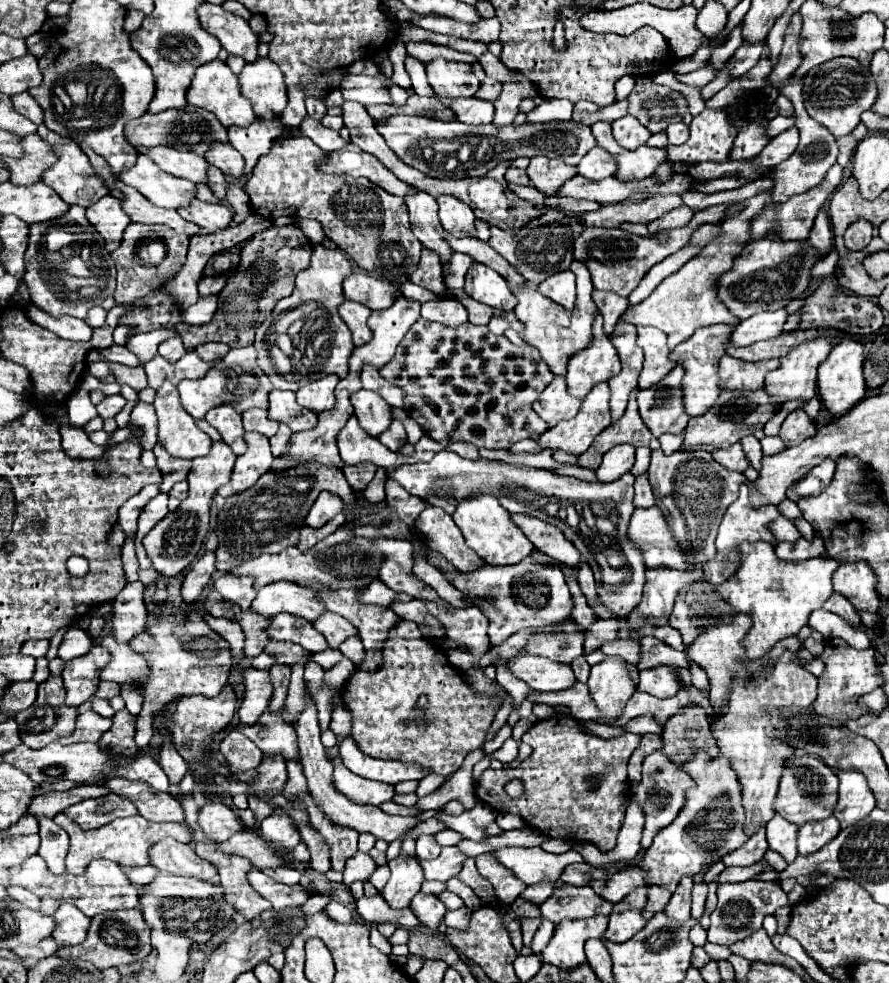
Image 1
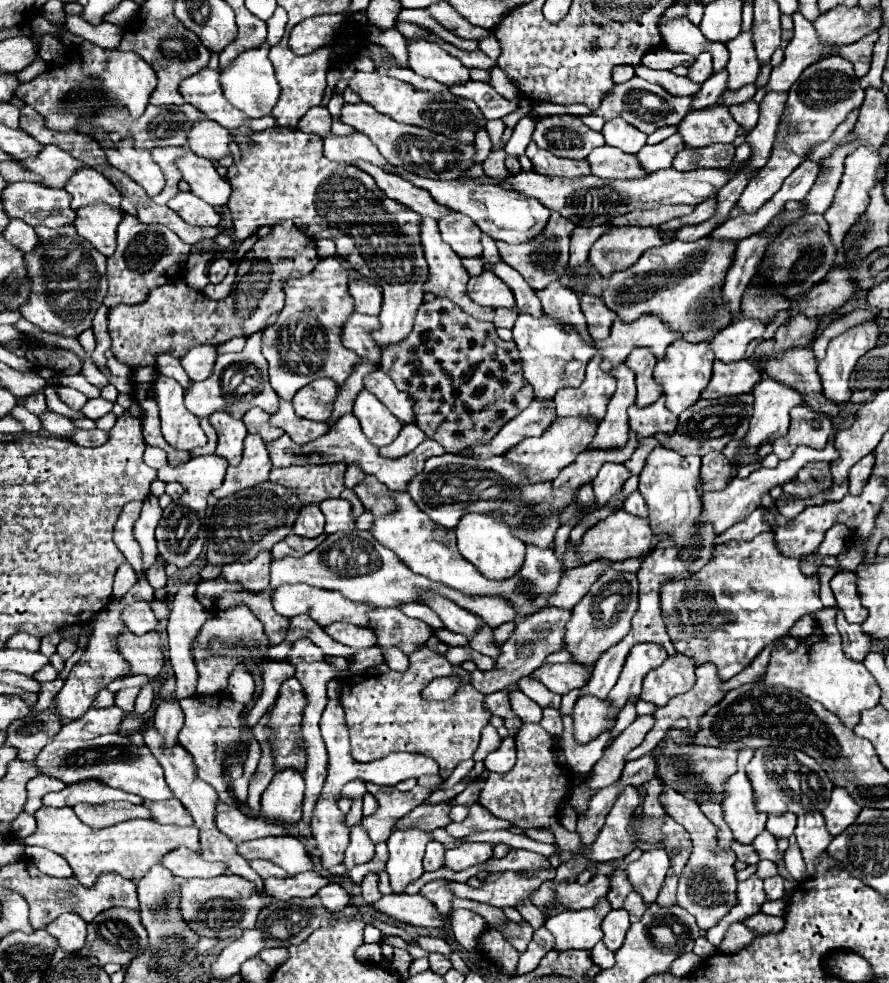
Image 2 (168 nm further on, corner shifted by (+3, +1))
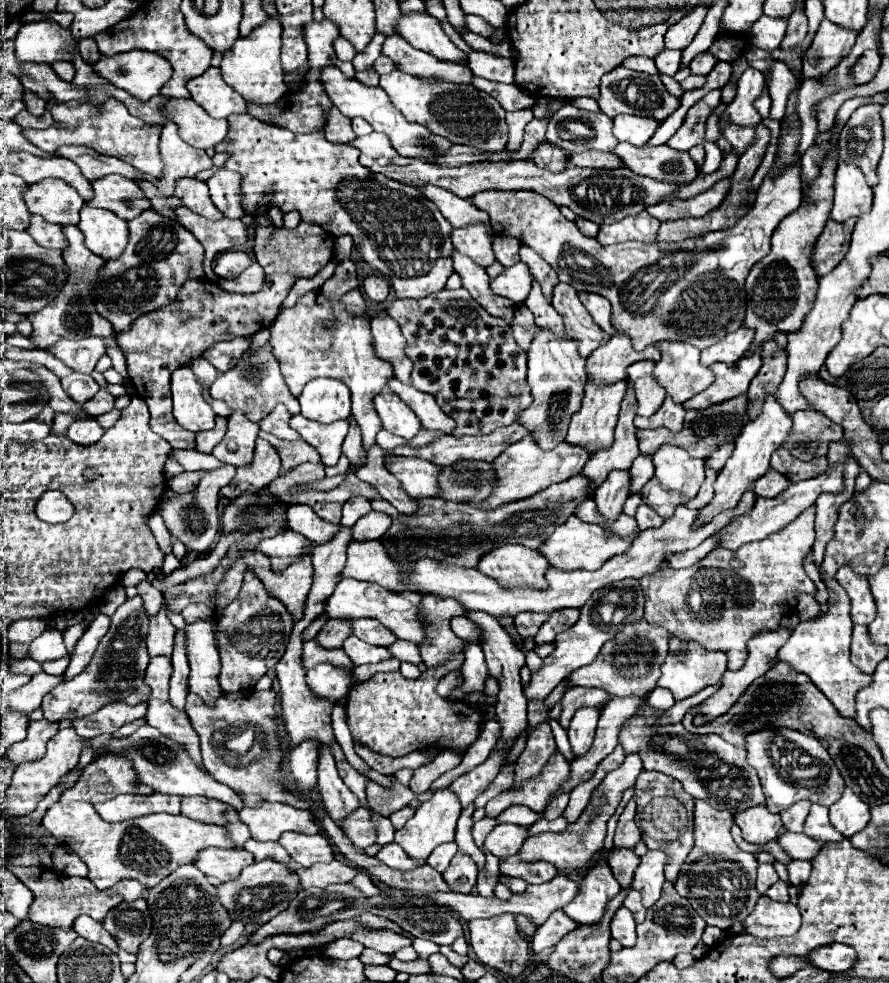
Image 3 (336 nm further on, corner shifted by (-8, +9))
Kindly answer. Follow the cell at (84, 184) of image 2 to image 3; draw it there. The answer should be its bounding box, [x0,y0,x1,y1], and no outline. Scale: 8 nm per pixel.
[87,176,151,220]

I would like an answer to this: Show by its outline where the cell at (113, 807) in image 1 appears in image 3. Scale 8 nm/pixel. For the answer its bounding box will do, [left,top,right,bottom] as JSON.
[95,792,181,822]

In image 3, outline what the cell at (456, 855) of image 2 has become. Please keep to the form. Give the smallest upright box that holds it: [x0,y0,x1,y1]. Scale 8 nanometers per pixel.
[485,824,529,858]

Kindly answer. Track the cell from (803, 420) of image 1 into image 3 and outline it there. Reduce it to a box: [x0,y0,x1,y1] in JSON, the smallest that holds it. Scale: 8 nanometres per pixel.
[781,410,843,460]

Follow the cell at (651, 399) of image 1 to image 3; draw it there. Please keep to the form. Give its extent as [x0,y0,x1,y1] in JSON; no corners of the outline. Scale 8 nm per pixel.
[635,396,685,432]

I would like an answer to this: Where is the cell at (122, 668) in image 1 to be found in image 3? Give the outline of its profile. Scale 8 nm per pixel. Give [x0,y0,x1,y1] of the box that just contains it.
[147,606,175,656]

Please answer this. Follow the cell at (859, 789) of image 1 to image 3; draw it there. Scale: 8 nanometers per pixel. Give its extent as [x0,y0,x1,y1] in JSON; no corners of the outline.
[829,788,869,838]

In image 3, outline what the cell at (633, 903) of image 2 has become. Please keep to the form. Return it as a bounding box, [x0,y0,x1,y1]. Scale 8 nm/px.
[623,890,645,922]

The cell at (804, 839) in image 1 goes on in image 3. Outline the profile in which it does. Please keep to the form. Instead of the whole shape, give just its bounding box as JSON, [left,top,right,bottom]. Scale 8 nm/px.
[803,804,843,842]

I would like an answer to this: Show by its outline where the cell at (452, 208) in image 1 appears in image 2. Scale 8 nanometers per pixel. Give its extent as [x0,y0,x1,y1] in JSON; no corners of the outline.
[438,210,482,256]

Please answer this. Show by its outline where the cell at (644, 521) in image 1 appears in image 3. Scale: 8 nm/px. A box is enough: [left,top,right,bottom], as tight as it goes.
[539,516,637,570]

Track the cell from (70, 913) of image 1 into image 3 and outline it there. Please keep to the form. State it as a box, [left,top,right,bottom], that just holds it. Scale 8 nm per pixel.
[73,916,119,954]

